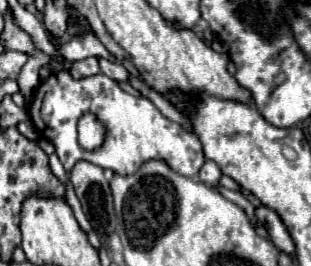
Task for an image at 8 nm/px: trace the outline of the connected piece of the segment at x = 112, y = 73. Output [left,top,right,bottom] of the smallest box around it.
[98,57,130,81]

